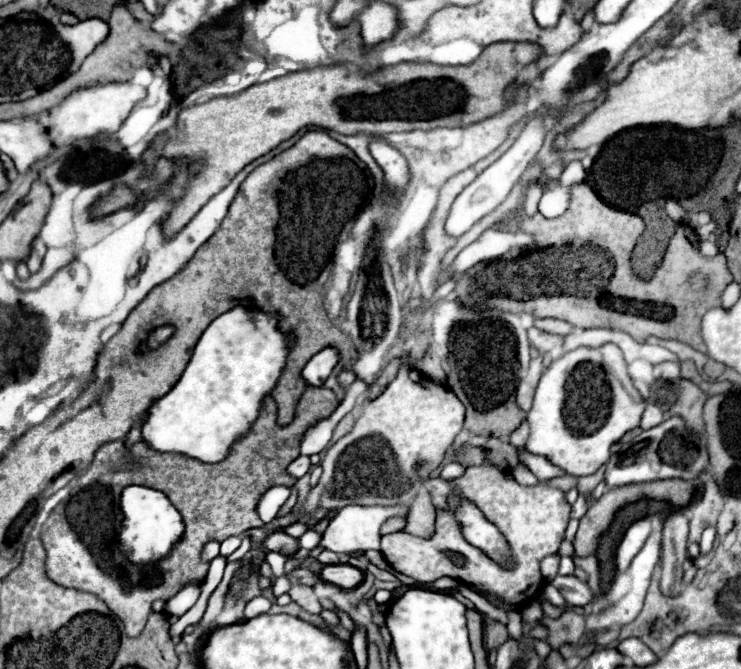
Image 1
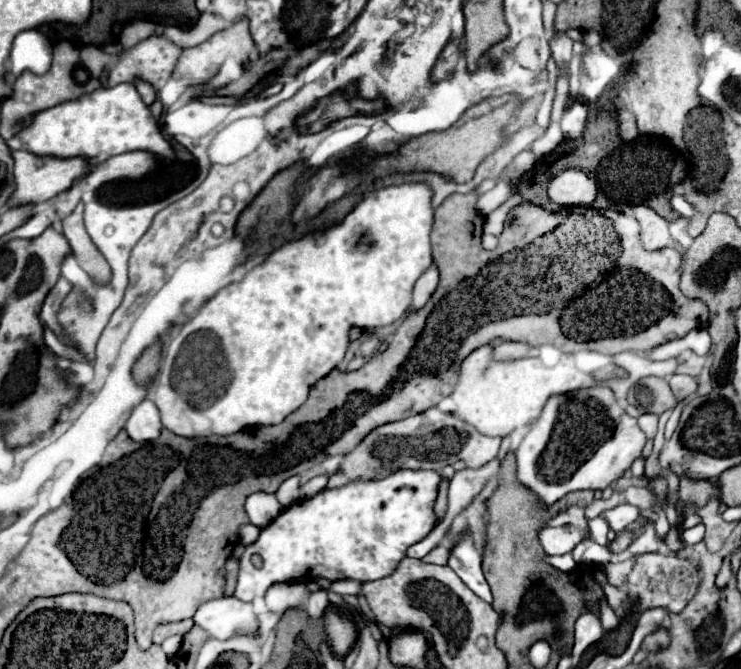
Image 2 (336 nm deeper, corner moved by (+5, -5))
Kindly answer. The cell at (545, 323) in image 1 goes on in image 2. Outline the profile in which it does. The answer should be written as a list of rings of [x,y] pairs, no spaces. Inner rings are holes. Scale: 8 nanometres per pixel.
[[[499,341],[495,345],[495,357],[503,357],[503,359],[515,359],[527,355],[525,353],[525,345],[515,345],[515,343],[507,343],[507,341]]]

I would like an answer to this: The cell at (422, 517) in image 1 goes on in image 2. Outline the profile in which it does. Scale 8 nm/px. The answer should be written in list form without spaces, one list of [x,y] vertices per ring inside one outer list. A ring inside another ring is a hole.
[[[437,545],[433,551],[429,551],[423,561],[427,563],[437,563],[437,565],[445,565],[447,563],[447,557],[449,557],[449,549],[445,549],[443,545]]]

